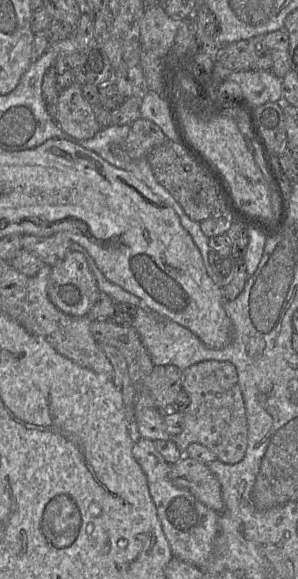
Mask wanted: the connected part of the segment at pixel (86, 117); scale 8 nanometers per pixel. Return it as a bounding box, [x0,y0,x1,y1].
[57,83,101,141]

